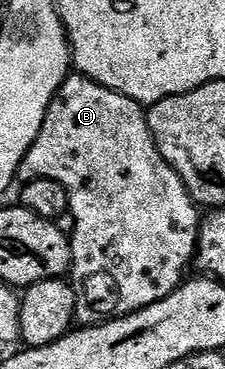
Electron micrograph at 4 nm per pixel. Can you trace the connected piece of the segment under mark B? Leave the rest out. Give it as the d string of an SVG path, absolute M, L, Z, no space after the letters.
M72 73L59 86L59 92L53 97L49 109L45 113L45 121L41 125L41 133L37 141L25 153L25 157L19 166L18 178L26 181L28 179L52 179L61 185L65 185L69 197L69 210L77 221L77 229L70 235L71 240L71 269L69 272L70 282L75 289L75 323L84 327L96 327L102 323L108 323L114 319L125 317L129 313L137 313L173 293L184 282L188 274L187 266L195 263L195 251L199 247L199 224L201 222L200 208L197 206L190 193L185 189L181 177L161 157L157 145L151 136L151 130L147 124L147 111L142 103L133 101L105 85L101 85L85 76Z

